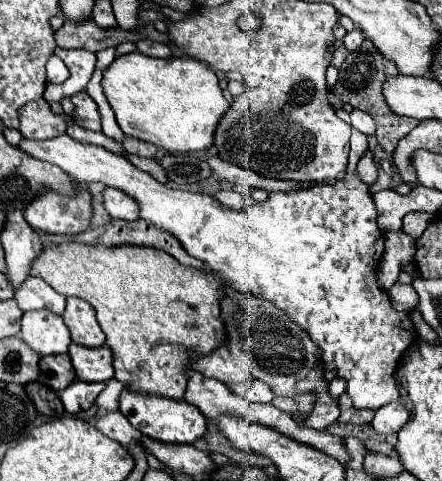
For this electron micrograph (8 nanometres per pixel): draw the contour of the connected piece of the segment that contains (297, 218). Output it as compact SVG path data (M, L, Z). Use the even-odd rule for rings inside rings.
M352 128L350 137L350 153L348 158L347 172L341 180L337 180L335 184L319 184L319 186L313 186L313 188L301 188L301 190L291 190L291 192L271 192L269 200L267 202L261 202L261 204L253 204L249 206L247 210L233 210L233 208L227 208L223 204L219 204L213 196L209 194L195 194L195 192L185 192L185 190L171 190L163 184L159 184L151 174L135 168L127 158L119 156L119 154L113 154L101 146L95 146L95 144L83 144L79 140L73 140L69 134L61 134L61 136L55 136L53 140L25 140L21 138L19 142L19 148L23 152L27 152L29 156L37 158L37 160L45 160L45 162L51 162L59 168L63 168L69 176L73 176L75 180L81 180L85 184L91 184L91 182L103 182L107 186L113 186L113 188L119 188L123 192L127 192L129 196L133 196L139 206L141 206L141 218L147 220L147 222L153 222L155 226L171 232L173 236L177 236L177 240L181 240L183 248L193 256L193 258L199 258L203 260L213 272L217 272L221 278L225 278L225 282L237 290L243 290L243 292L257 292L257 296L261 296L263 300L275 304L289 320L297 322L297 326L301 326L309 338L317 344L319 352L321 352L321 362L323 362L323 370L325 372L335 372L335 376L347 380L347 394L351 396L353 400L353 408L357 410L379 410L381 406L389 404L389 402L397 402L399 400L399 390L397 390L397 382L395 382L395 370L399 366L399 360L403 358L405 350L411 346L411 342L417 338L417 332L415 332L415 326L411 322L411 316L409 312L399 312L393 308L391 300L389 300L389 294L385 290L379 288L377 284L377 266L381 262L381 256L383 256L383 250L385 250L385 236L383 232L379 230L377 226L377 208L373 206L373 198L369 194L369 186L361 184L359 176L357 176L357 163L359 159L364 155L368 149L367 136L363 133Z

